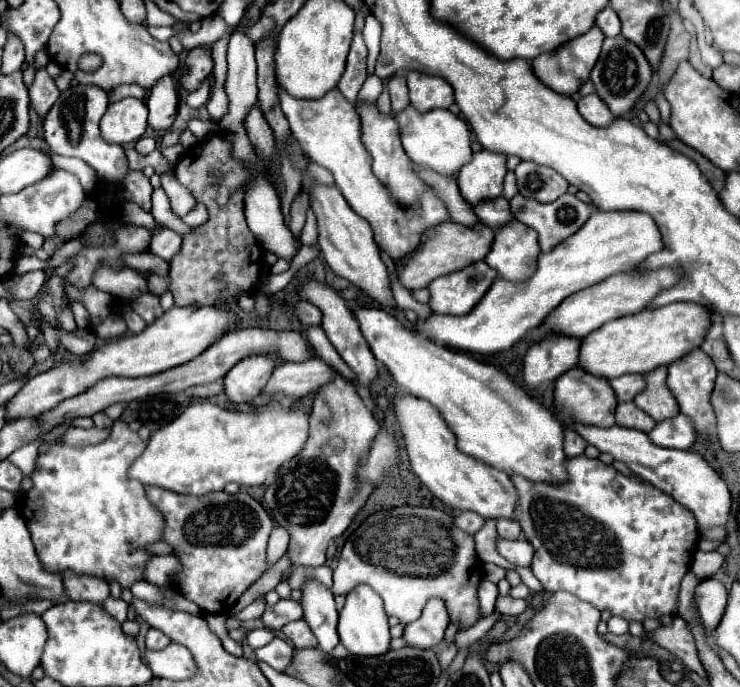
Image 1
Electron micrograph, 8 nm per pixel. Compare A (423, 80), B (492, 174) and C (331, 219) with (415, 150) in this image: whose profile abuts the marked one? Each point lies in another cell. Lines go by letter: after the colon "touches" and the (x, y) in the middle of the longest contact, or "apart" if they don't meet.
A: touches (427, 110)
B: touches (464, 163)
C: apart

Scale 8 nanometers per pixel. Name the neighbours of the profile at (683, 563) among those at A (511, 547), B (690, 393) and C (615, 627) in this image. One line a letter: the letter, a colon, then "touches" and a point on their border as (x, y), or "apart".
A: touches (534, 551)
B: apart
C: touches (621, 617)

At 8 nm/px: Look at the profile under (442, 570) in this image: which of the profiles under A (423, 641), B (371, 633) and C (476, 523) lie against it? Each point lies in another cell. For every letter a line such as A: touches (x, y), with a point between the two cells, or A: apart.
A: touches (426, 605)
B: touches (375, 591)
C: touches (460, 527)

